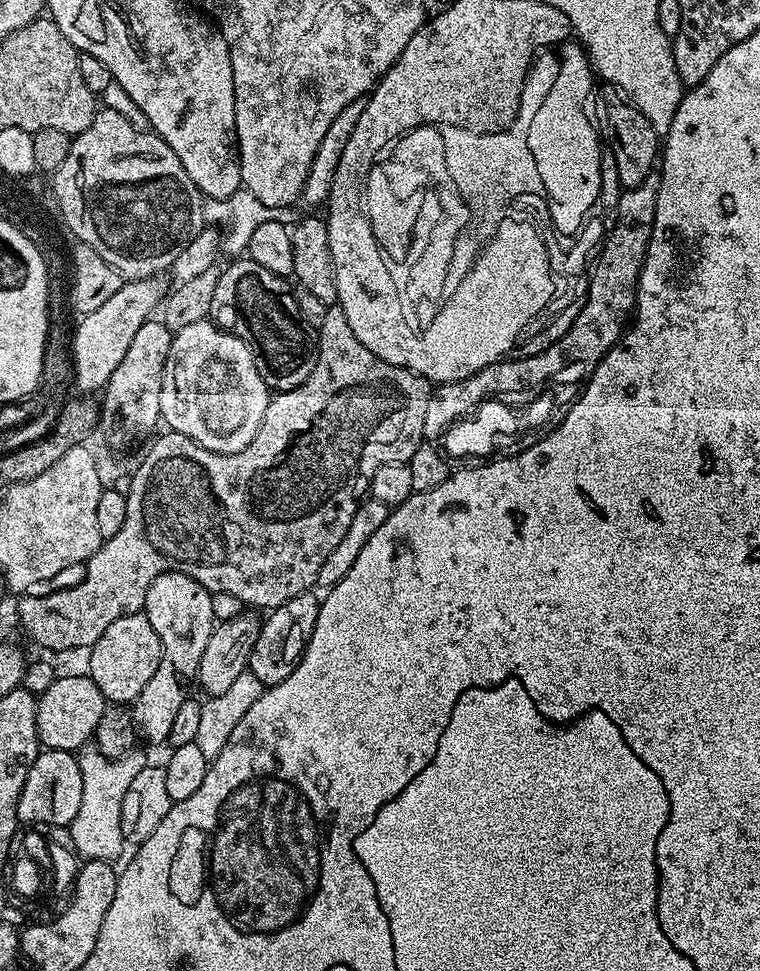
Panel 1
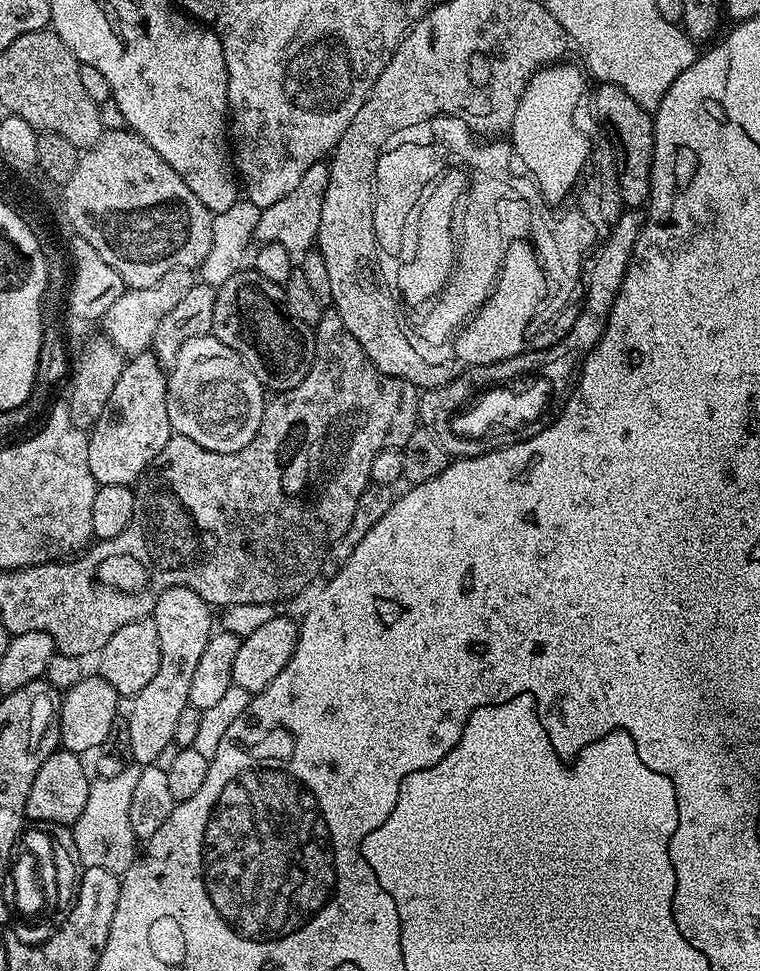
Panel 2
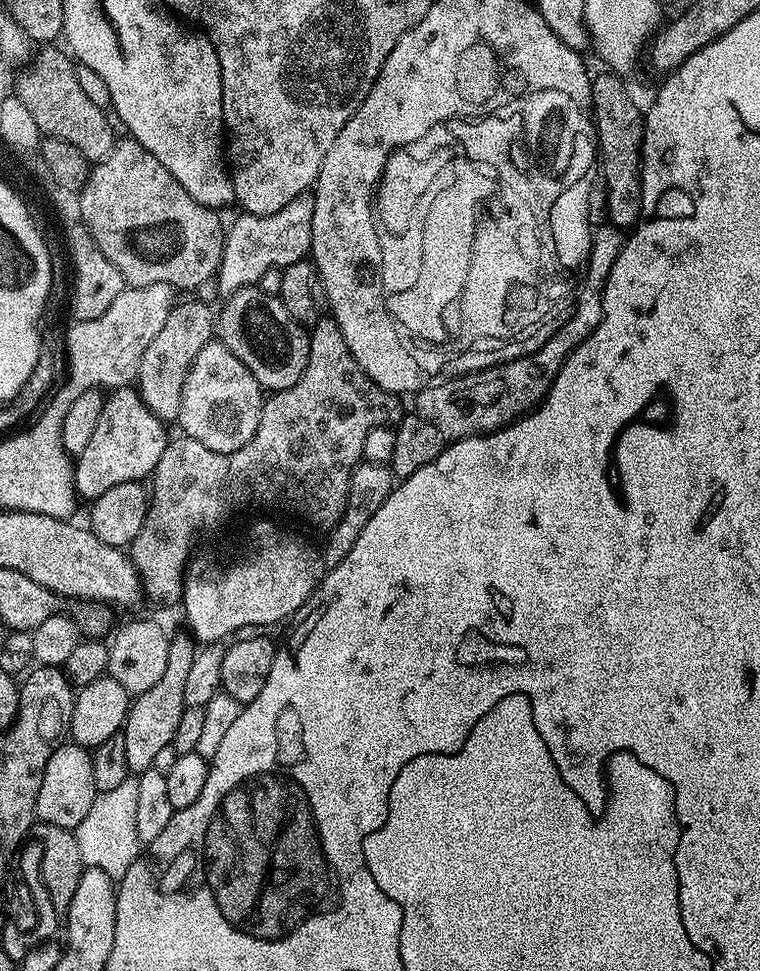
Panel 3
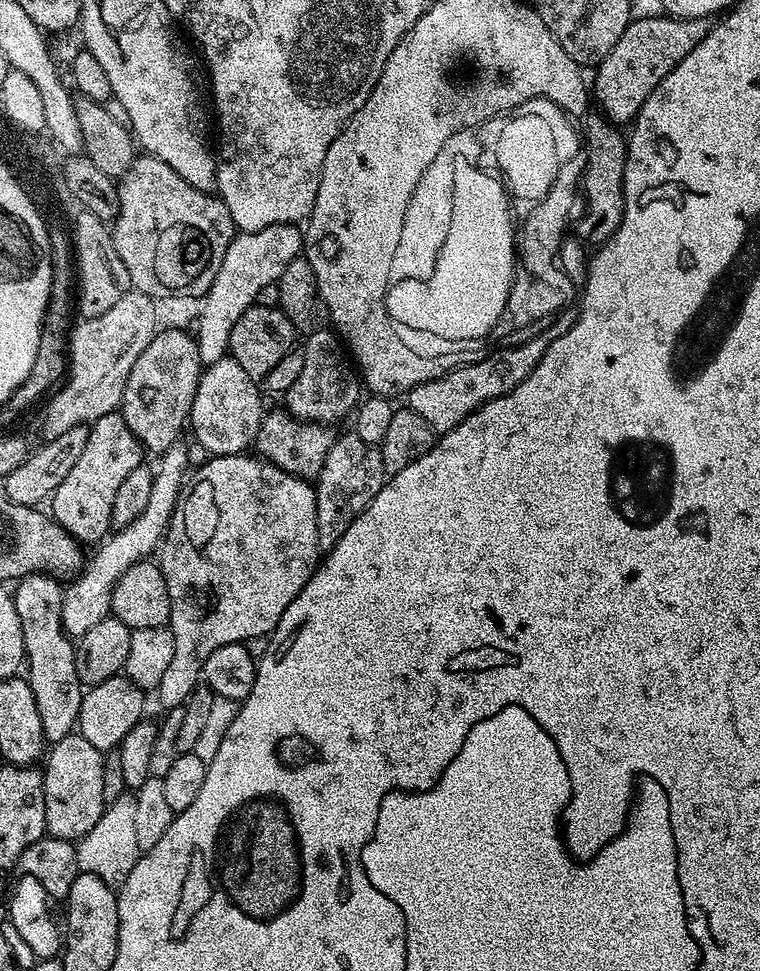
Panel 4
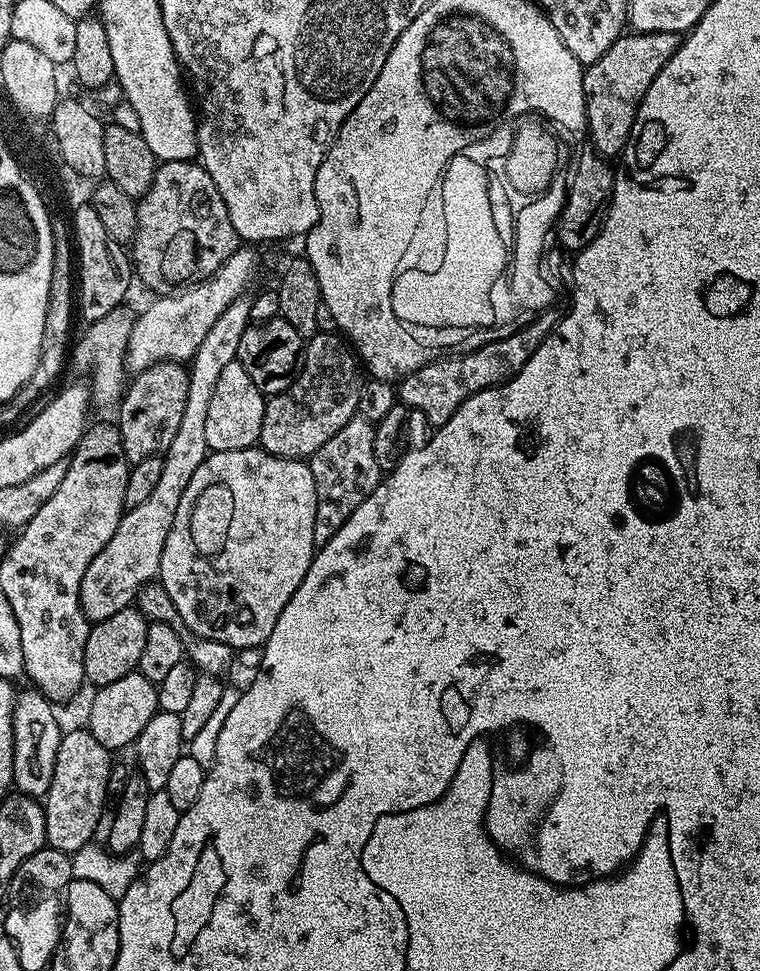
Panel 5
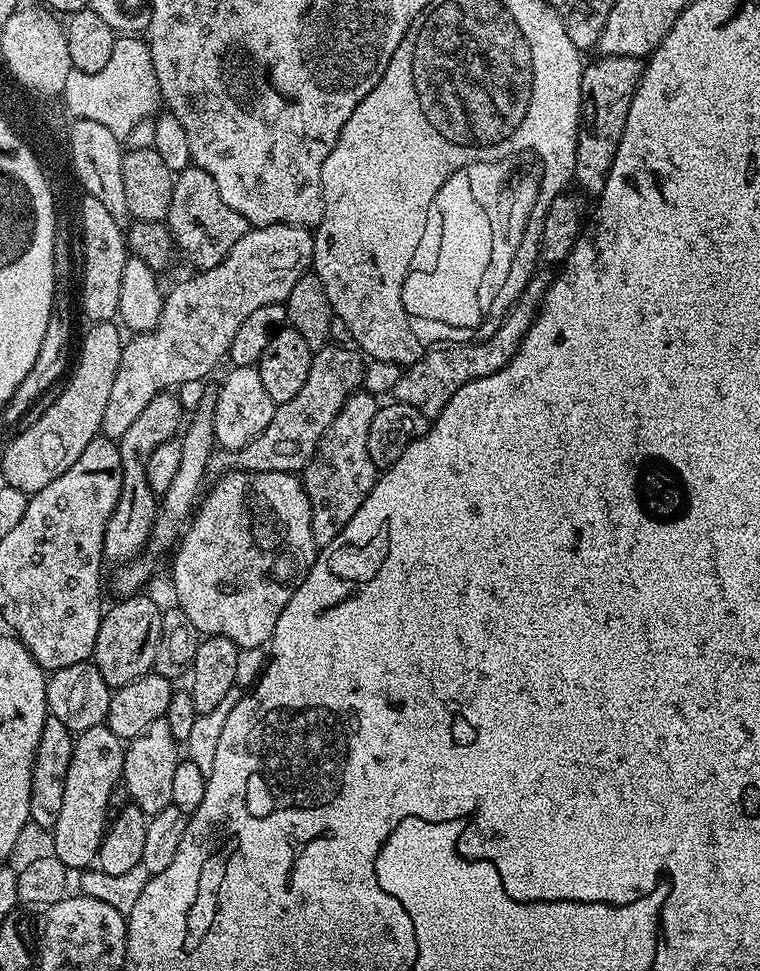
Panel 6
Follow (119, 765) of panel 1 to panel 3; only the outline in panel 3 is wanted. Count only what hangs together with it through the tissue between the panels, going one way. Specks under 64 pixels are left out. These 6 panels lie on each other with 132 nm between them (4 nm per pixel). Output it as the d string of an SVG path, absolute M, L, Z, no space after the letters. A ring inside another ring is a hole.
M129 778L121 782L115 790L106 790L94 798L94 806L82 822L74 829L78 842L78 851L82 853L85 868L102 870L102 874L110 874L110 878L119 882L134 866L134 862L142 854L142 845L138 838L138 779Z

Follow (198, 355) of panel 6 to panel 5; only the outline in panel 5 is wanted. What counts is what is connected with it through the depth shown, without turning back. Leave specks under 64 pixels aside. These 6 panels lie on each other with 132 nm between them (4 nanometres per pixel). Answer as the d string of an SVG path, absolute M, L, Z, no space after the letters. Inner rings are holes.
M241 246L210 278L153 299L156 301L141 316L135 317L128 343L127 367L137 374L156 364L191 361L206 334L210 334L210 326L222 318L222 310L241 299L255 282L260 272L260 256L256 252L259 251L255 247Z

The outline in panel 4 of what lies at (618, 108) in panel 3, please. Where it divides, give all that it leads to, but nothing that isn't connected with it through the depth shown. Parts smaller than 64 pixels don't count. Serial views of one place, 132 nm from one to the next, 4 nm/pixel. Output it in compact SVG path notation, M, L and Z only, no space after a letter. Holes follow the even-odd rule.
M599 111L592 113L584 120L582 127L582 204L584 200L584 213L576 224L575 235L585 245L599 246L605 244L618 230L620 223L624 221L624 171L626 170L626 158L628 157L628 146L626 136L617 125L613 124L607 116Z

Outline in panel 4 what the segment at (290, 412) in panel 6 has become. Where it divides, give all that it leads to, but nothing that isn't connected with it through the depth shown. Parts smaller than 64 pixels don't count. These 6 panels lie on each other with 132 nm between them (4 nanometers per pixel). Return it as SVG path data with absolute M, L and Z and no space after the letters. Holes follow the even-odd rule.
M317 330L307 333L302 344L304 361L302 374L294 378L288 391L283 393L283 407L297 420L307 420L313 424L335 425L335 420L343 416L351 417L362 399L362 380L335 331Z

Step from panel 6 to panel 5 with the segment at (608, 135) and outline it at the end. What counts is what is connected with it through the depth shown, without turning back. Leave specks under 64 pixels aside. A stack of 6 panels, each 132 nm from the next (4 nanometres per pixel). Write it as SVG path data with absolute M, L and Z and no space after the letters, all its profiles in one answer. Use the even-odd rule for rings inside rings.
M632 32L619 36L614 46L598 58L598 62L584 68L584 105L588 115L586 131L592 135L591 147L601 156L613 158L623 153L638 106L646 90L650 90L650 82L654 82L662 66L674 58L681 43L681 37L674 32Z

